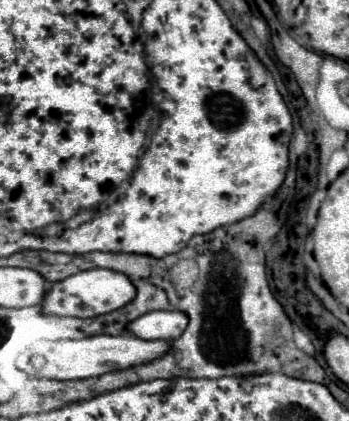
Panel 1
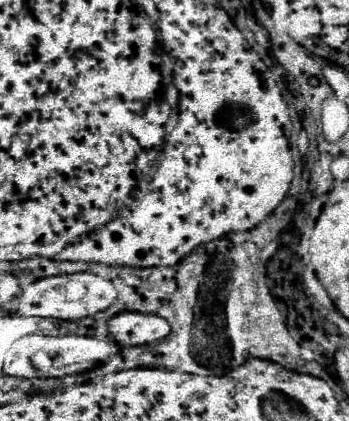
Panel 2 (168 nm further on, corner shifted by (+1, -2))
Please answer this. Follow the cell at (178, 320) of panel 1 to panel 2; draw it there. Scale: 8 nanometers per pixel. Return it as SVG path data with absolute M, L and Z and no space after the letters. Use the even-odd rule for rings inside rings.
M123 312L113 322L113 332L125 346L137 346L147 342L159 342L171 334L171 324L155 314Z

